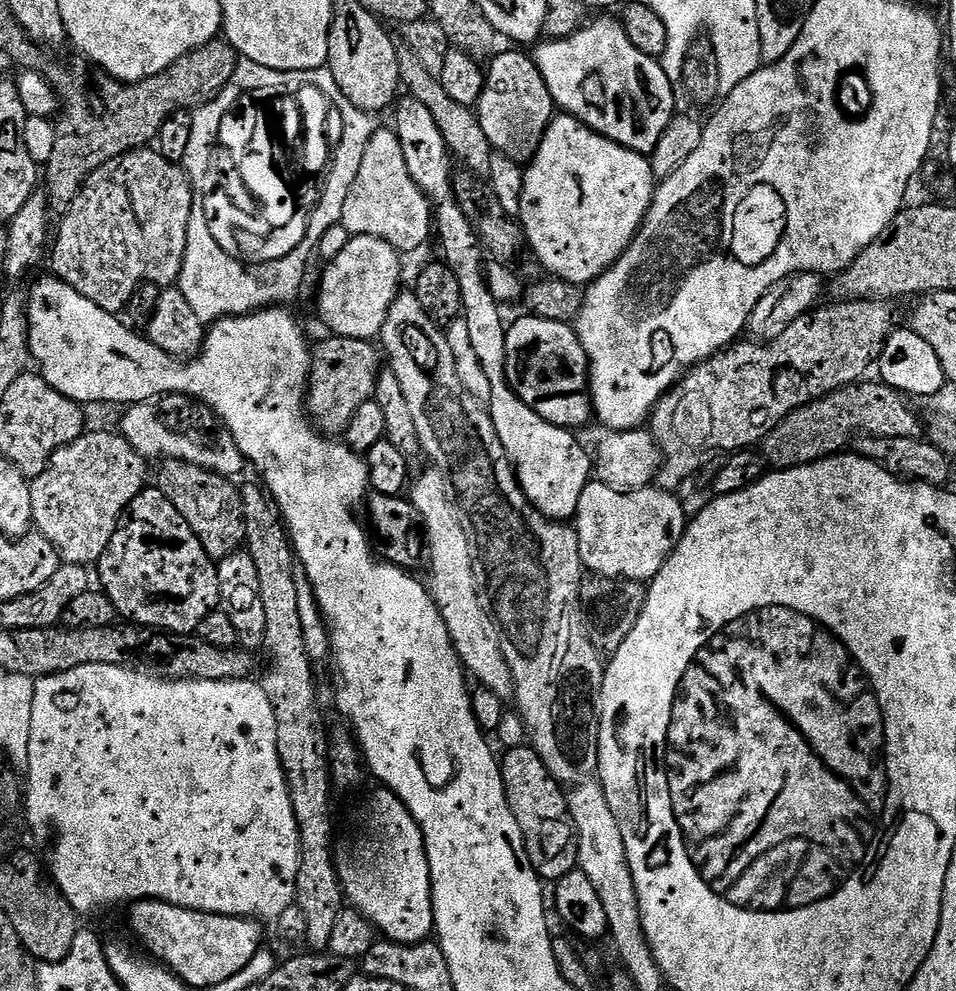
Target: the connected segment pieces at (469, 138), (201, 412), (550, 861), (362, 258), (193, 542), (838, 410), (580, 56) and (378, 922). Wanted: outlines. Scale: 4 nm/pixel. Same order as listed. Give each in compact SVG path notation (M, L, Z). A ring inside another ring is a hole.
M403 42L397 43L396 57L398 58L400 83L408 80L403 91L407 95L416 92L414 98L418 98L418 102L424 103L426 110L430 110L430 115L434 117L434 123L438 126L438 130L442 130L442 142L446 142L448 155L463 171L472 172L481 178L488 177L494 149L490 138L486 138L486 130L482 130L479 115L472 108L462 106L462 102L454 102L454 98L450 98L450 94L446 94L439 79L431 76L423 68L421 60L416 57L414 50L410 50L410 46L406 46Z
M170 394L148 400L146 403L131 405L125 412L127 413L124 421L121 422L120 428L118 427L119 435L124 436L133 450L149 461L156 459L156 461L160 459L189 460L191 464L229 478L236 478L236 475L246 468L244 455L238 450L238 446L227 428L222 426L220 417L207 404L201 404L200 401L194 400L190 396Z
M509 748L503 755L500 760L500 773L506 798L524 835L524 845L530 862L540 875L541 881L559 882L577 867L576 838L572 821L567 817L568 798L565 789L560 781L550 774L535 748Z
M354 236L333 260L327 261L323 266L324 273L320 276L320 312L319 319L337 336L354 338L355 340L371 341L379 337L386 314L394 302L394 298L401 291L400 285L400 260L401 253L391 248L373 236Z
M148 486L130 502L124 515L120 517L114 534L109 536L108 545L100 553L98 571L100 584L104 592L89 590L86 594L78 594L70 606L62 614L60 624L74 630L94 630L97 626L110 626L117 623L116 608L125 621L139 624L145 628L155 628L162 632L177 634L195 633L196 627L210 613L220 606L220 587L218 586L217 561L212 560L202 550L202 542L186 526L186 518L170 506L170 502L159 490L159 487Z
M868 383L848 384L829 396L823 396L821 400L794 410L773 432L764 437L763 459L768 459L772 463L771 467L776 470L801 468L815 460L825 460L828 456L843 453L847 449L844 447L848 439L850 444L857 434L867 434L887 441L919 437L922 420L920 424L915 410L890 385Z
M604 14L601 20L593 19L573 36L561 40L548 40L535 49L534 59L546 86L552 95L552 103L561 113L573 116L592 132L605 136L615 144L635 152L650 154L662 138L662 130L672 128L672 118L677 115L676 92L672 89L669 69L655 56L642 54L634 42L626 38L626 30L619 19Z
M383 786L377 787L377 792L372 792L368 796L368 801L364 804L364 809L360 812L360 821L356 824L356 832L348 836L348 841L344 845L337 847L334 852L336 862L336 873L340 879L340 888L344 891L345 901L356 911L364 915L365 920L372 925L373 929L383 939L392 940L395 944L423 944L433 935L436 923L434 922L434 910L432 909L432 879L430 878L430 862L426 854L424 845L424 835L420 829L420 823L410 814L410 810L405 804L391 792L390 789Z

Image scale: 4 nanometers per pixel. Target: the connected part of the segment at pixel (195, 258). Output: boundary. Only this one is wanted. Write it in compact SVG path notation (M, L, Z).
M193 218L188 227L186 254L182 262L182 270L178 287L186 294L186 302L194 309L194 314L205 326L211 325L226 316L247 316L249 312L259 312L273 306L291 305L291 300L300 292L304 284L304 271L308 268L308 259L320 247L322 238L320 228L316 232L306 229L304 244L294 254L282 254L272 258L256 258L256 260L236 260L232 258L214 239L205 220Z

